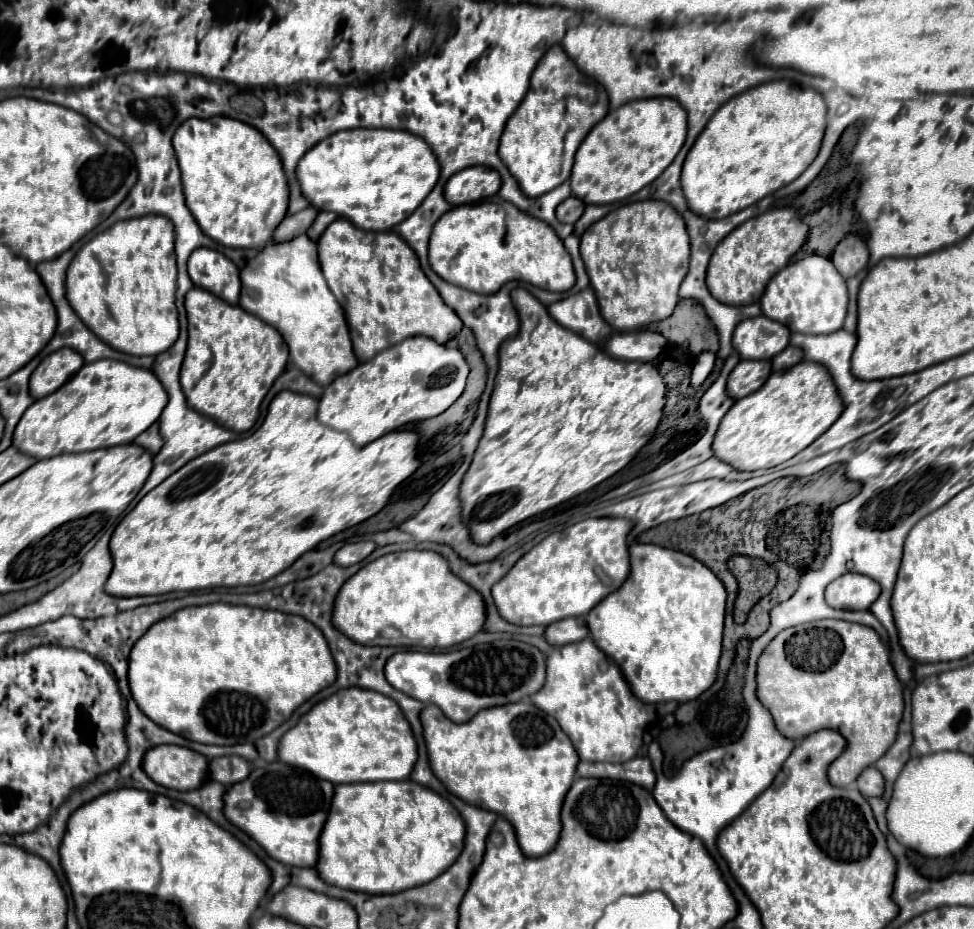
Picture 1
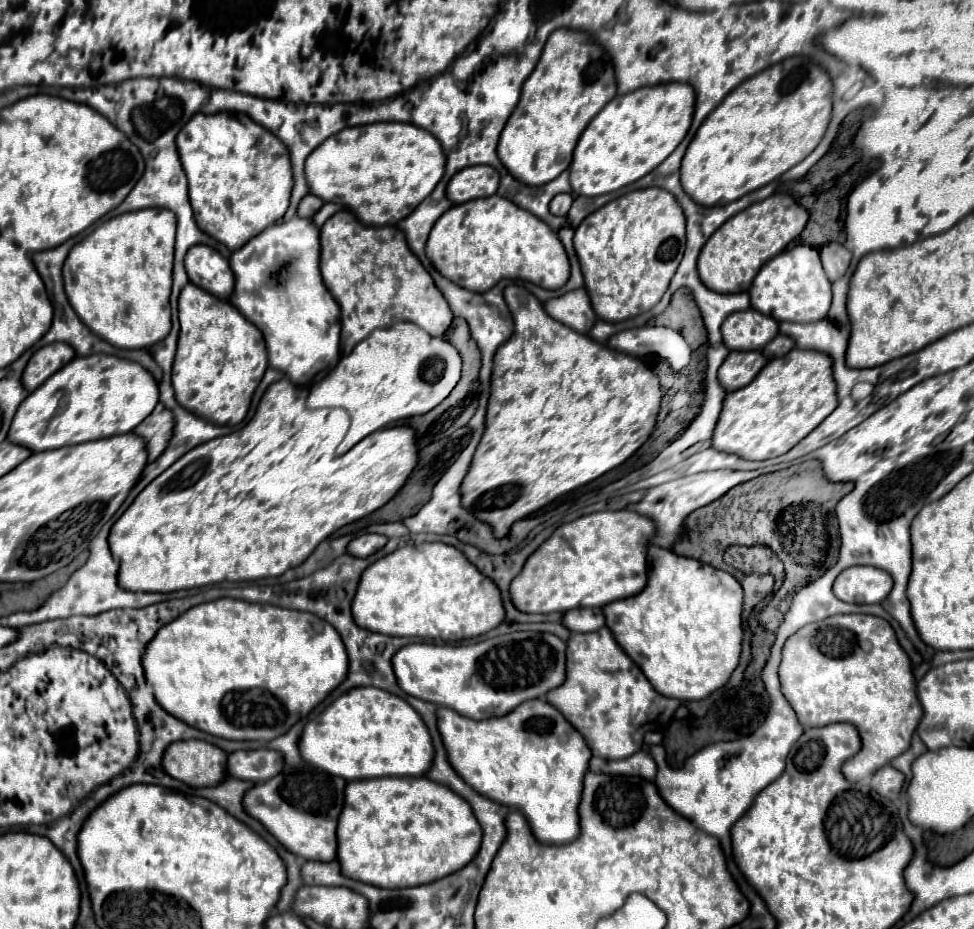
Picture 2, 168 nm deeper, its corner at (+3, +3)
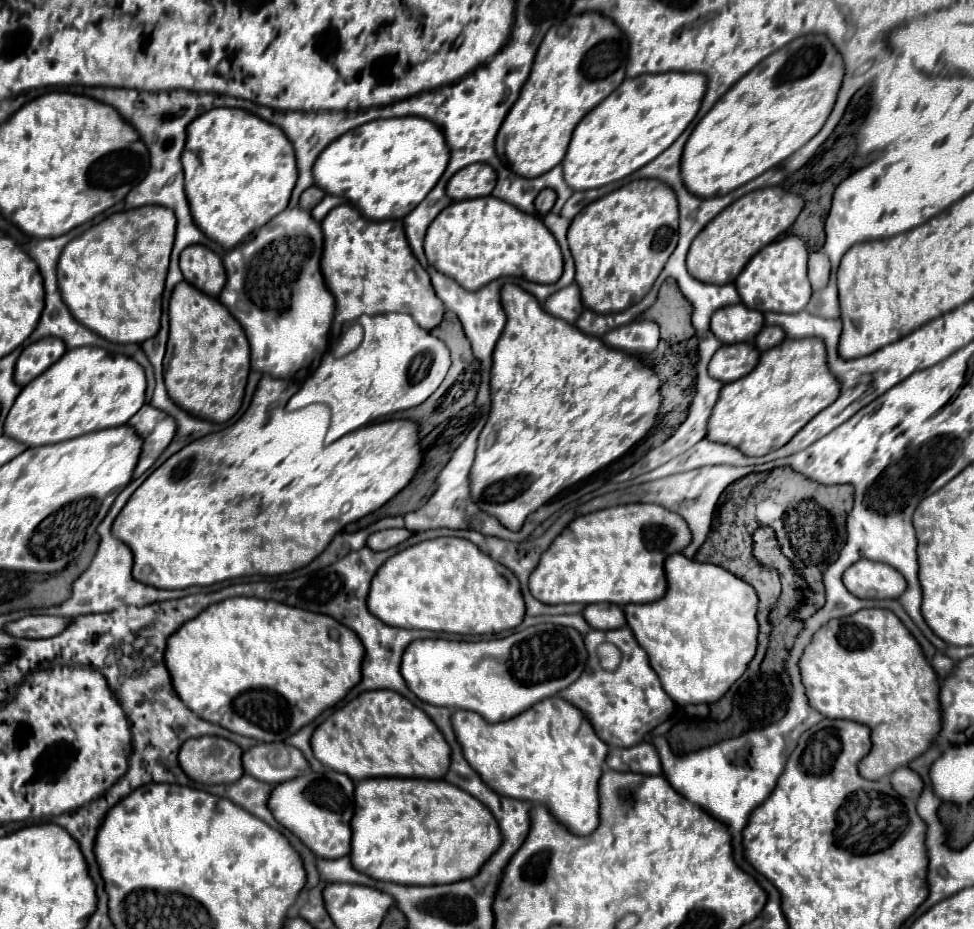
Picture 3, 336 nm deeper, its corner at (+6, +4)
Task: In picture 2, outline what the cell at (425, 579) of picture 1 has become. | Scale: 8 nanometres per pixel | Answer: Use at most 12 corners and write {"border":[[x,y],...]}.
{"border":[[442,542],[370,564],[356,626],[458,642],[504,620],[500,592]]}

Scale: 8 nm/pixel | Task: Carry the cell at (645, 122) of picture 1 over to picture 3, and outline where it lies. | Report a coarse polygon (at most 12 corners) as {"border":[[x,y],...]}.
{"border":[[703,73],[627,77],[575,127],[571,189],[623,179],[693,121]]}

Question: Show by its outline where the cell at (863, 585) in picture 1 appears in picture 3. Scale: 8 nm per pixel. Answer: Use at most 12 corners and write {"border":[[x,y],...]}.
{"border":[[861,559],[843,575],[861,599],[897,599],[905,577]]}

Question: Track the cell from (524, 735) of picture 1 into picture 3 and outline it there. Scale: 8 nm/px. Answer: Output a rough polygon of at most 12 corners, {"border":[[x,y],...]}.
{"border":[[549,697],[497,725],[451,721],[493,791],[599,827],[609,747]]}

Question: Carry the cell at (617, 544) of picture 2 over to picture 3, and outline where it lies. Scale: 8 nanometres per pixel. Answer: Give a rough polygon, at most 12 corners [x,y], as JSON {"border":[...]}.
{"border":[[625,503],[571,521],[529,589],[547,605],[651,603],[683,517]]}

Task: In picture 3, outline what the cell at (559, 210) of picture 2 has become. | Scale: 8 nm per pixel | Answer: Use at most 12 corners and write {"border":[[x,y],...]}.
{"border":[[543,189],[535,197],[535,211],[547,215],[551,211],[557,193]]}

